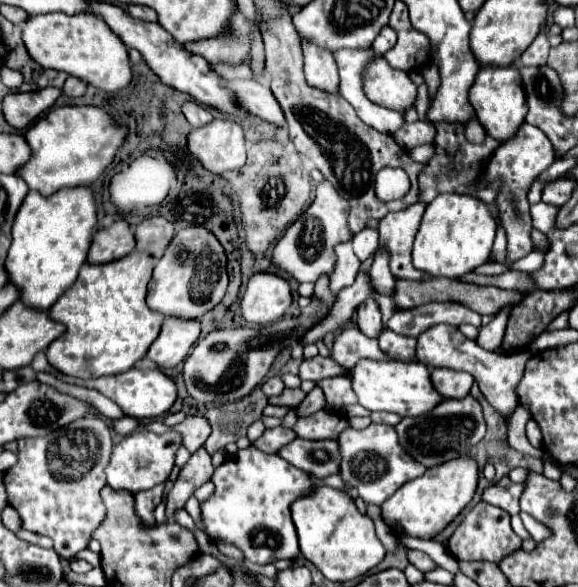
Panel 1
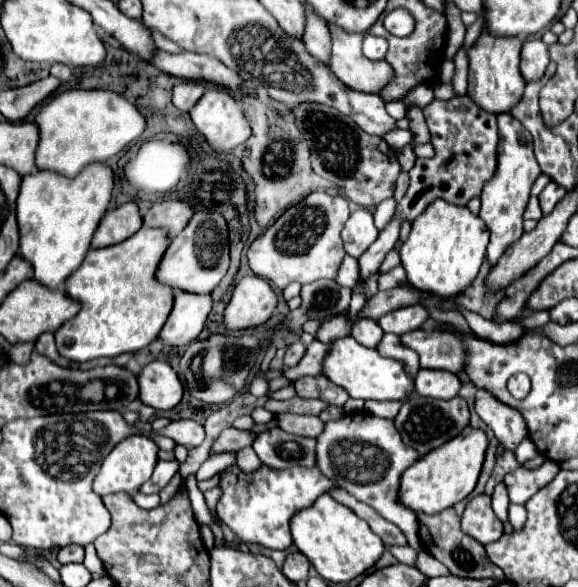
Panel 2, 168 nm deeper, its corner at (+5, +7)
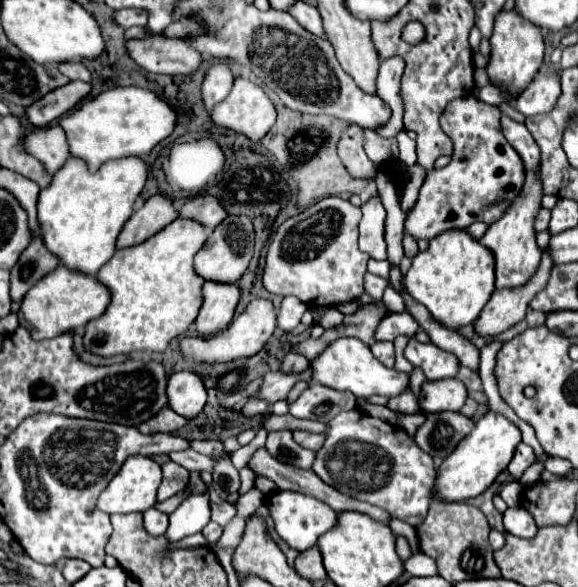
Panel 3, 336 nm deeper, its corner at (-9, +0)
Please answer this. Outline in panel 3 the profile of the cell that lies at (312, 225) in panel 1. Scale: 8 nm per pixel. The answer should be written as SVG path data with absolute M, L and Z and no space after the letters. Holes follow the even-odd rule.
M339 196L323 198L301 214L287 218L267 250L265 288L279 296L295 296L307 306L331 308L357 300L363 294L363 276L369 260L357 246L359 220L361 208Z

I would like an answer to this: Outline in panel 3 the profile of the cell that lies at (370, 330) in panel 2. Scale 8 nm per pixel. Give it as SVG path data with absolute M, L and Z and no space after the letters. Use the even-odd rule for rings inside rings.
M375 342L375 344L371 344L371 352L383 366L393 368L393 364L395 364L393 342Z

